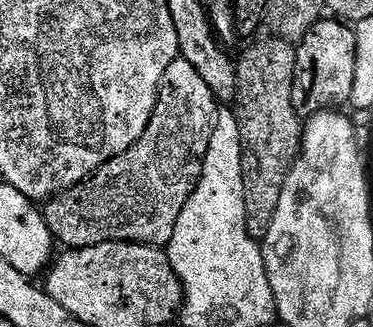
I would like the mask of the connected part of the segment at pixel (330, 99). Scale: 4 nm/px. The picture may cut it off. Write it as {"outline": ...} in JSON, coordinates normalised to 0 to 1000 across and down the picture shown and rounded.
{"outline":[[[893,52],[863,55],[804,116],[791,162],[786,333],[807,364],[831,364],[938,306],[954,239],[954,150],[949,86]]]}

